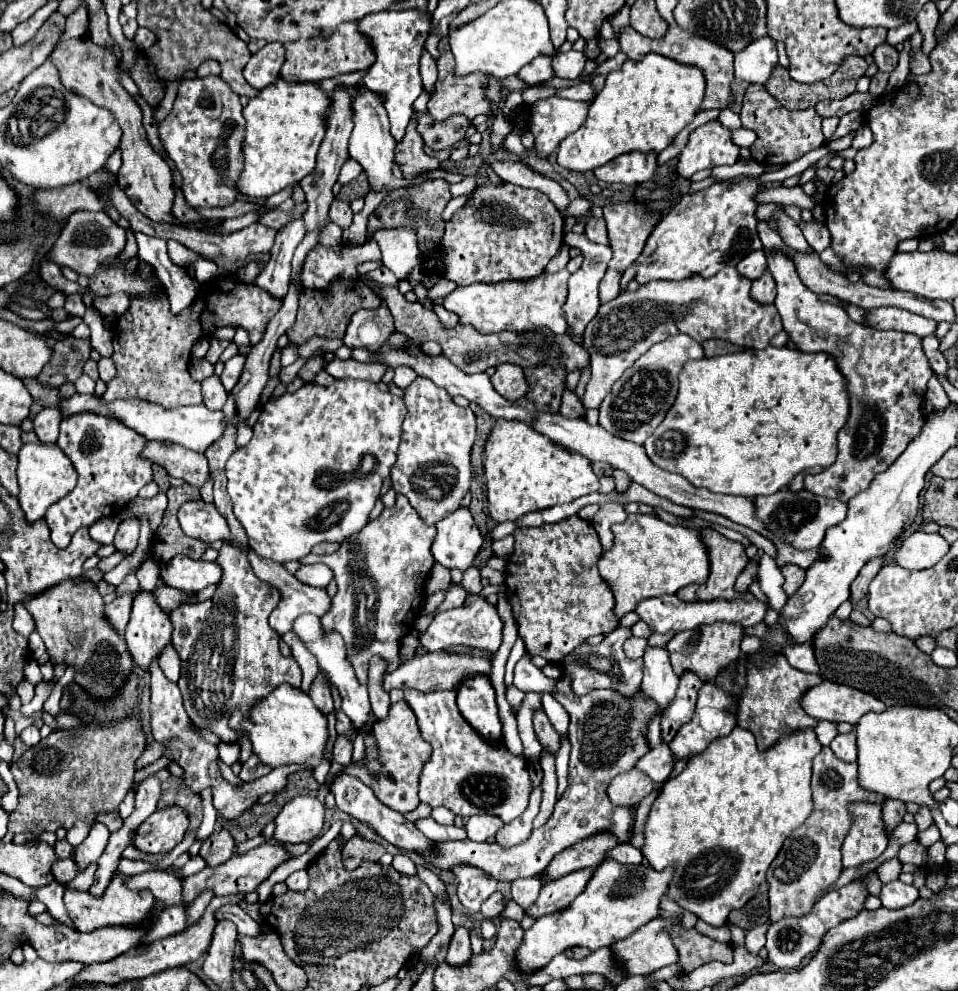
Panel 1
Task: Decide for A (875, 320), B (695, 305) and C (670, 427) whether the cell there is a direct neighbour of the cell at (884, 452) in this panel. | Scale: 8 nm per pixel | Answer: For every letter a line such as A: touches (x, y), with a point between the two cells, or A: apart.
A: touches (894, 330)
B: touches (779, 315)
C: touches (847, 391)

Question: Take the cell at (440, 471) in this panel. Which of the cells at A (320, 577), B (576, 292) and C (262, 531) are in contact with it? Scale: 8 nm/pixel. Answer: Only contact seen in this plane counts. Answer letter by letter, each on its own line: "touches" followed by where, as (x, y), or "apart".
A: apart
B: apart
C: touches (400, 435)

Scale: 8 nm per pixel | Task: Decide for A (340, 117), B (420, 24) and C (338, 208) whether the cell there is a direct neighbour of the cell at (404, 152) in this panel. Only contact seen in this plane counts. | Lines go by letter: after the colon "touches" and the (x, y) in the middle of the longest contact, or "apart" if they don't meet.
A: apart
B: touches (406, 127)
C: apart

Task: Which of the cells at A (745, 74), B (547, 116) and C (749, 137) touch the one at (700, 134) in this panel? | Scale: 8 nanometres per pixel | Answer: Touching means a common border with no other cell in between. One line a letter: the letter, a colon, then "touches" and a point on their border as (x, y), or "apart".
A: apart
B: apart
C: touches (733, 140)

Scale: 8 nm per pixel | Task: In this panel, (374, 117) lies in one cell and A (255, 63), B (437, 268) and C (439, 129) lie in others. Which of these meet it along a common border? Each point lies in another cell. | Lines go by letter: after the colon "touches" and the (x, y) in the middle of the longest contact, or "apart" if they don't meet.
A: apart
B: touches (399, 187)
C: apart

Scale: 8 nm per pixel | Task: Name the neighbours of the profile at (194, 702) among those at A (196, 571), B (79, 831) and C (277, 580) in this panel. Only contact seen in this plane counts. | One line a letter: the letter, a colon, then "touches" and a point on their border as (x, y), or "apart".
A: touches (221, 569)
B: apart
C: touches (269, 585)

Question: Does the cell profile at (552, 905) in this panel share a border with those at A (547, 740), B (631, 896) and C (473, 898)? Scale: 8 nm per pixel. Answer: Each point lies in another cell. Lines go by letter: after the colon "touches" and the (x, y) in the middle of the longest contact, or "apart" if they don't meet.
A: apart
B: touches (573, 900)
C: apart

